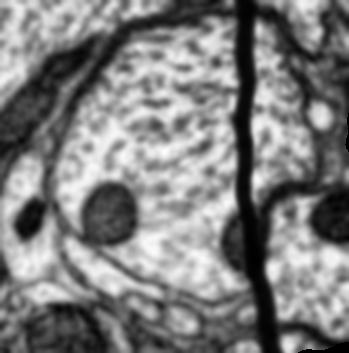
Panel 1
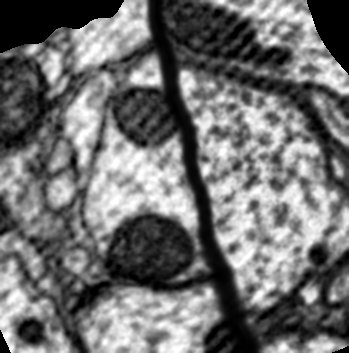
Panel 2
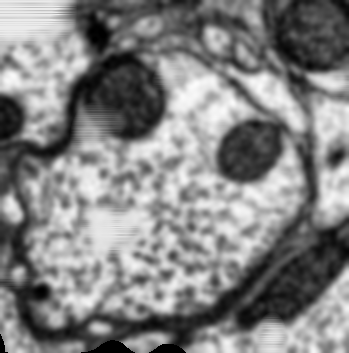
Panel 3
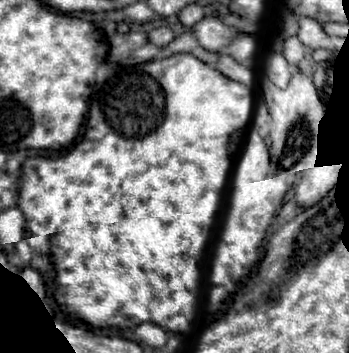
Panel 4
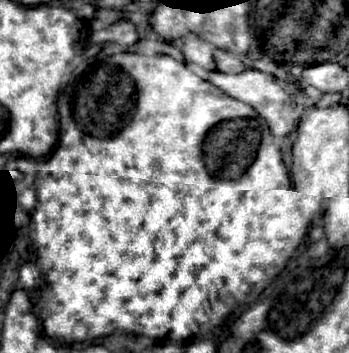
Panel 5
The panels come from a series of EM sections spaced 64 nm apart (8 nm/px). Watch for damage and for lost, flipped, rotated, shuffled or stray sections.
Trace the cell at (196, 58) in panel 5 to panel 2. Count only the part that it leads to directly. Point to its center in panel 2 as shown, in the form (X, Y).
(61, 190)

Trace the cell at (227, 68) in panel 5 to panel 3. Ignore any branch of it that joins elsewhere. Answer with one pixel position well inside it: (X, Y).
(243, 55)

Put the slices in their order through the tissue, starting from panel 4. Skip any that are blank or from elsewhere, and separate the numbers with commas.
4, 1, 3, 2, 5

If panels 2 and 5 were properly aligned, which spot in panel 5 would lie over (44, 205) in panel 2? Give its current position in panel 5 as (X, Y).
(190, 23)

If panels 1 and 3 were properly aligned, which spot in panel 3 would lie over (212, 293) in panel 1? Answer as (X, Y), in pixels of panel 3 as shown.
(183, 56)

